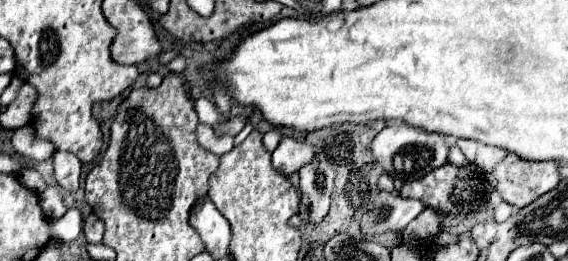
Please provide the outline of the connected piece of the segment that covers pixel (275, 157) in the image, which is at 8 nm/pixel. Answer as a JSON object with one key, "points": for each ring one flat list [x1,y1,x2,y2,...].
{"points":[[283,137,271,155,271,165,283,175,291,175,297,173,313,157,315,157,315,145,307,141,297,141,293,137]]}

